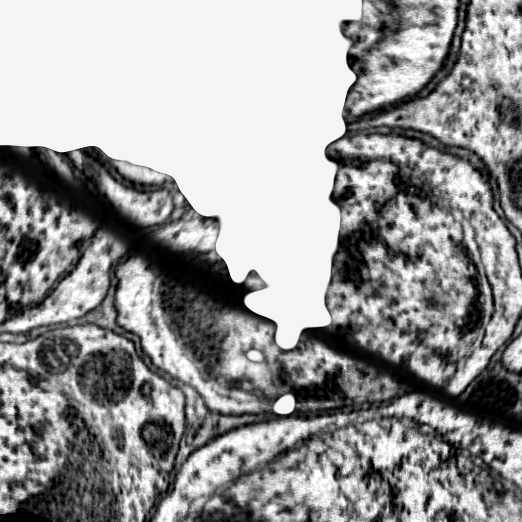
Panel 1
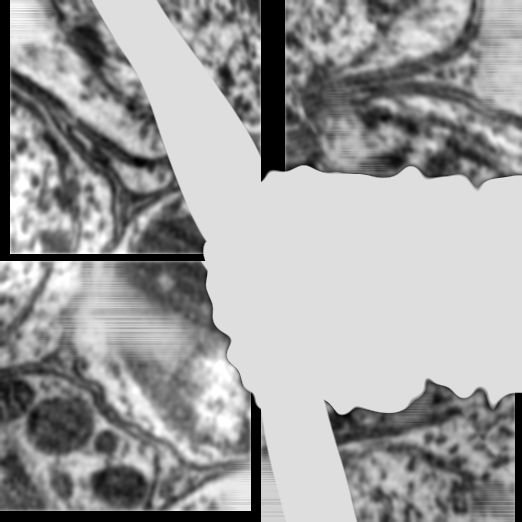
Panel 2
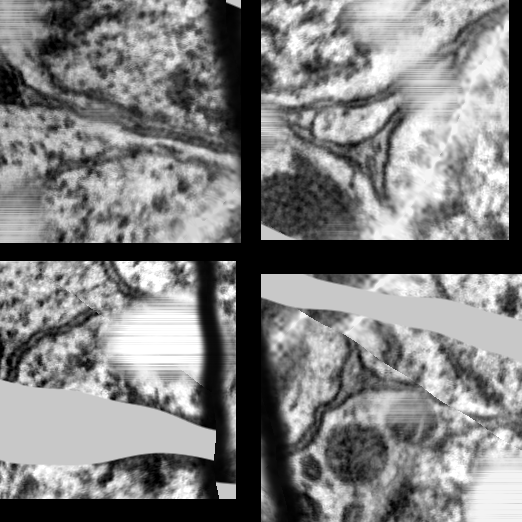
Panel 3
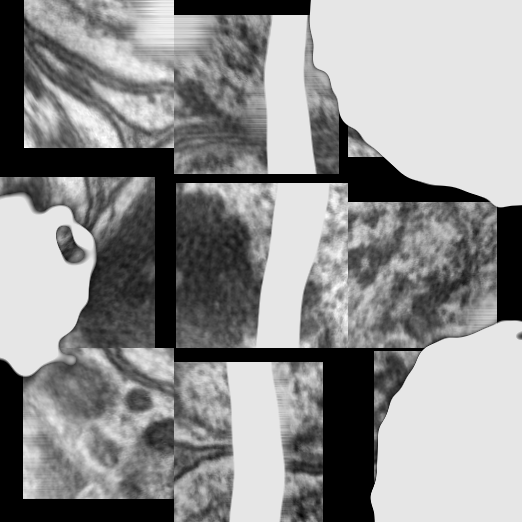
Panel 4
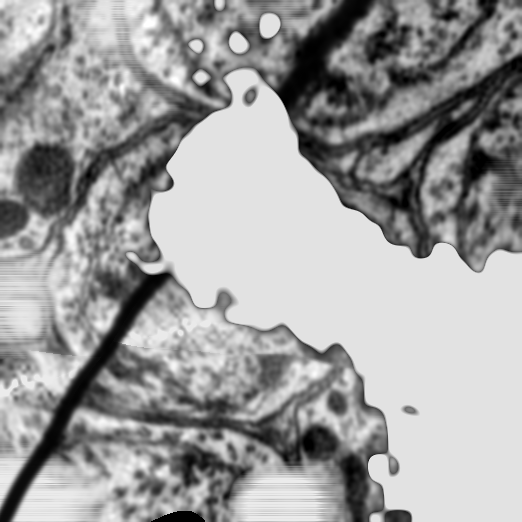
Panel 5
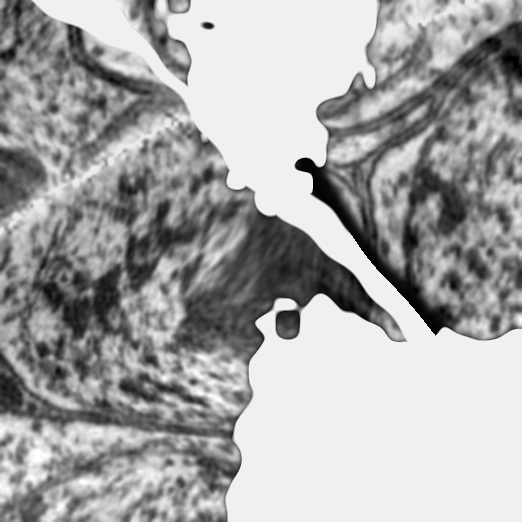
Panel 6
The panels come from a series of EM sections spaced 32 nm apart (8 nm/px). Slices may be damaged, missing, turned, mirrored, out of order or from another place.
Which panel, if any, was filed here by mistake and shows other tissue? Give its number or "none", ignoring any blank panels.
none

